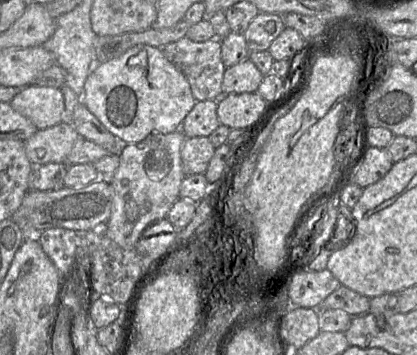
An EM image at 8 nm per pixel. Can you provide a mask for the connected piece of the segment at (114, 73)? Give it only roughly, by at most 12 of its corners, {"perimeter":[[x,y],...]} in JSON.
{"perimeter":[[160,48],[94,65],[82,102],[138,143],[180,130],[196,99]]}

